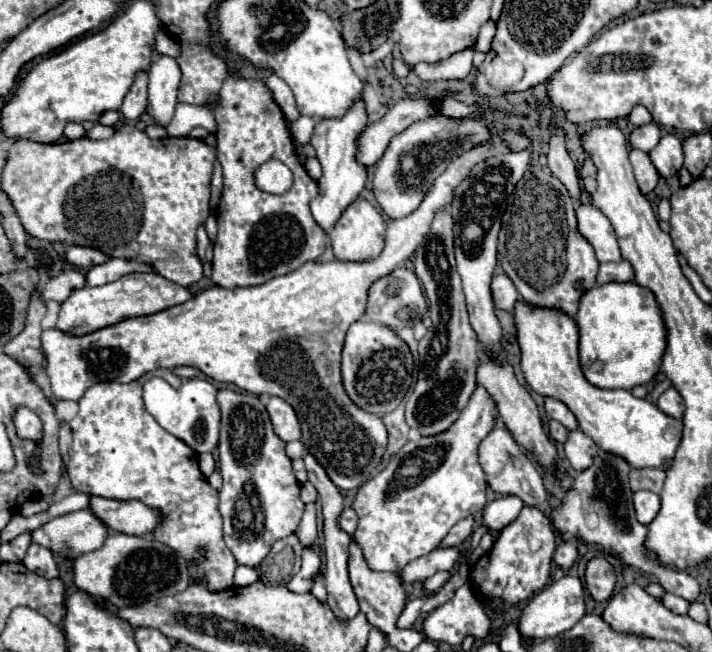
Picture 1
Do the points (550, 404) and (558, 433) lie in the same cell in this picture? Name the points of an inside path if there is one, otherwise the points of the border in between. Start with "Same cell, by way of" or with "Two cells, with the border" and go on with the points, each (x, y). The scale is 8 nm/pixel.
Two cells, with the border (547, 418), (551, 418), (555, 421), (558, 421), (559, 423), (561, 423), (561, 425), (564, 425), (566, 428), (568, 428), (568, 430), (570, 430)

